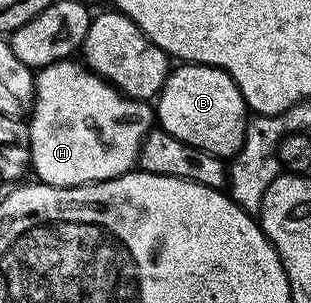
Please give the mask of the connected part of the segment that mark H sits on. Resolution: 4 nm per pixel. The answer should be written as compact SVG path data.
M65 60L35 71L36 99L32 102L27 119L32 153L31 173L37 174L45 186L70 188L89 186L92 182L105 182L123 174L131 174L140 161L140 149L146 136L154 128L154 110L147 101L128 98L106 79L93 74L83 61Z

